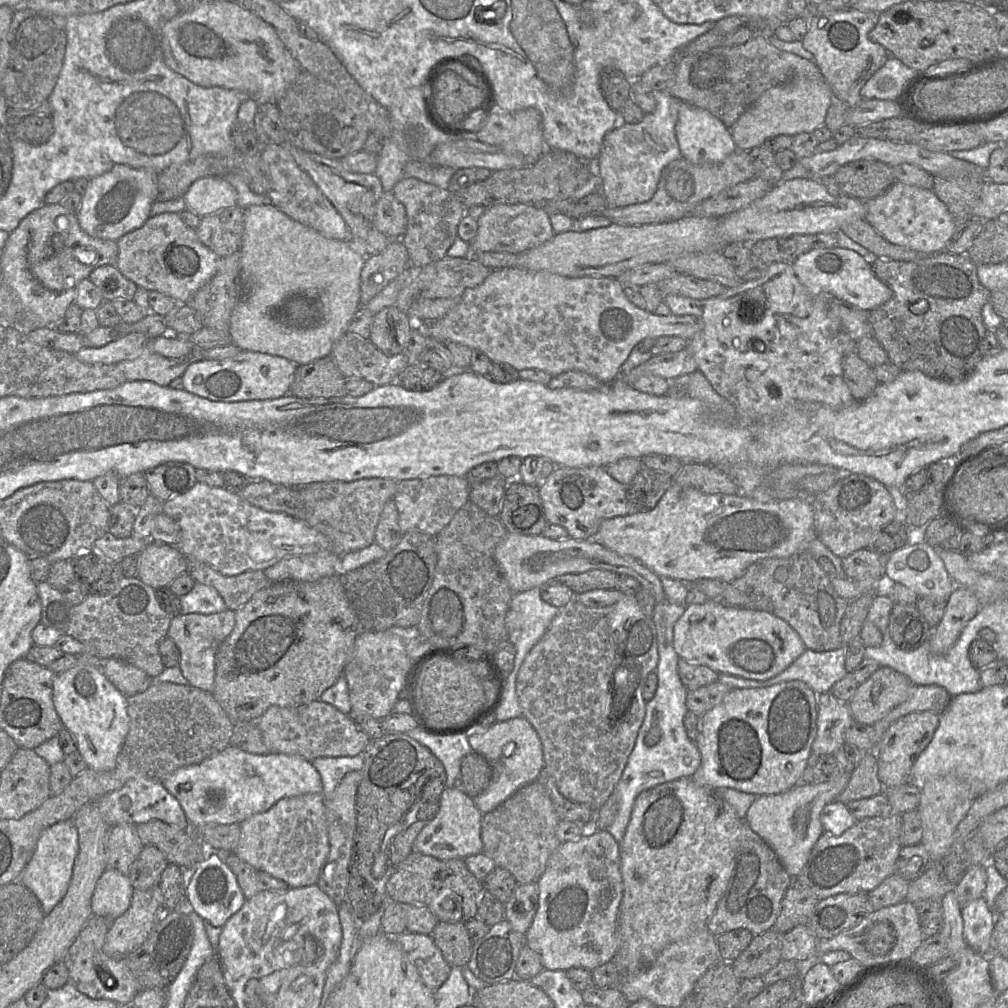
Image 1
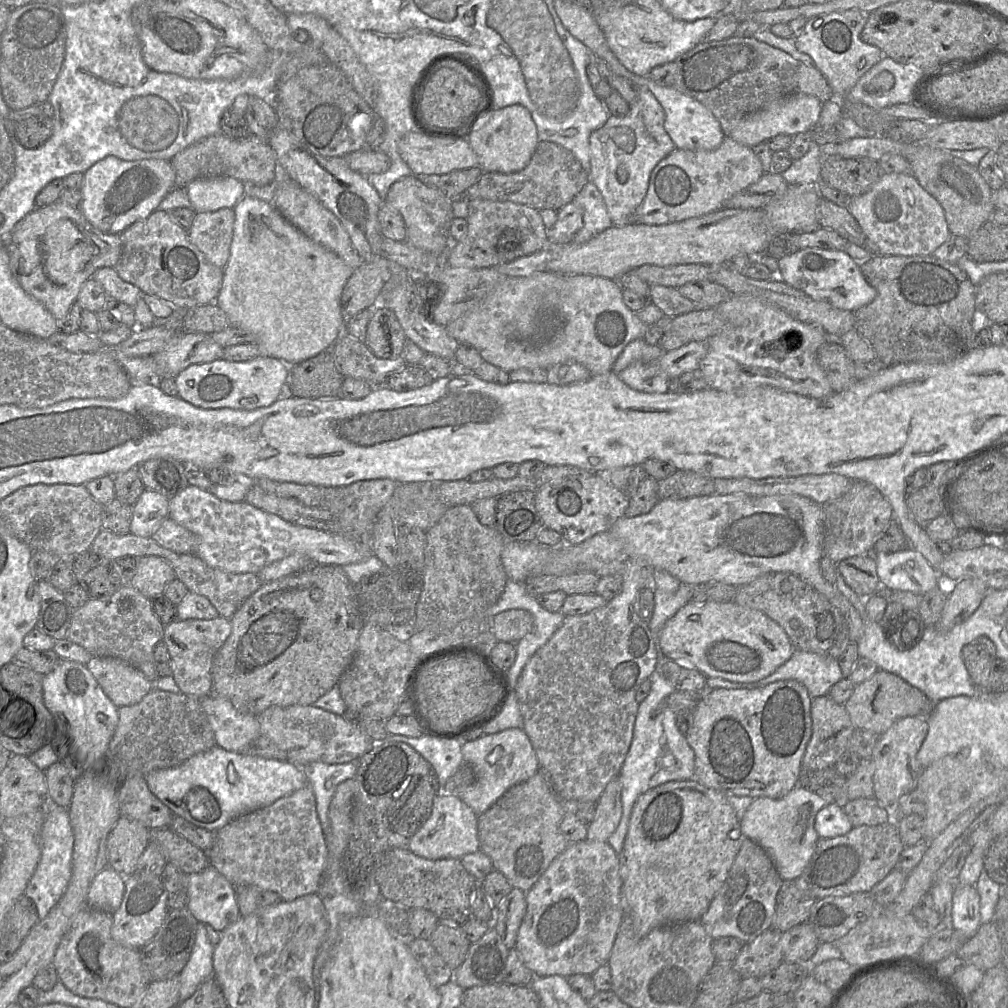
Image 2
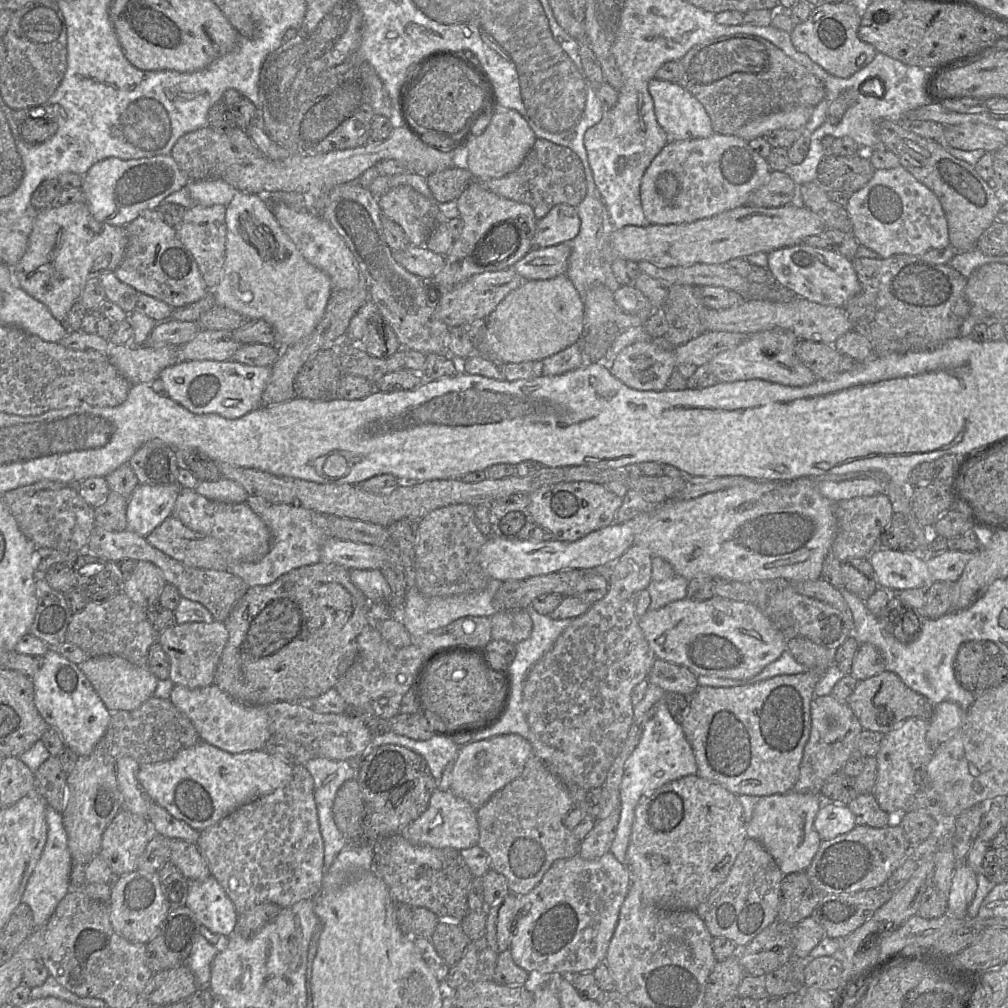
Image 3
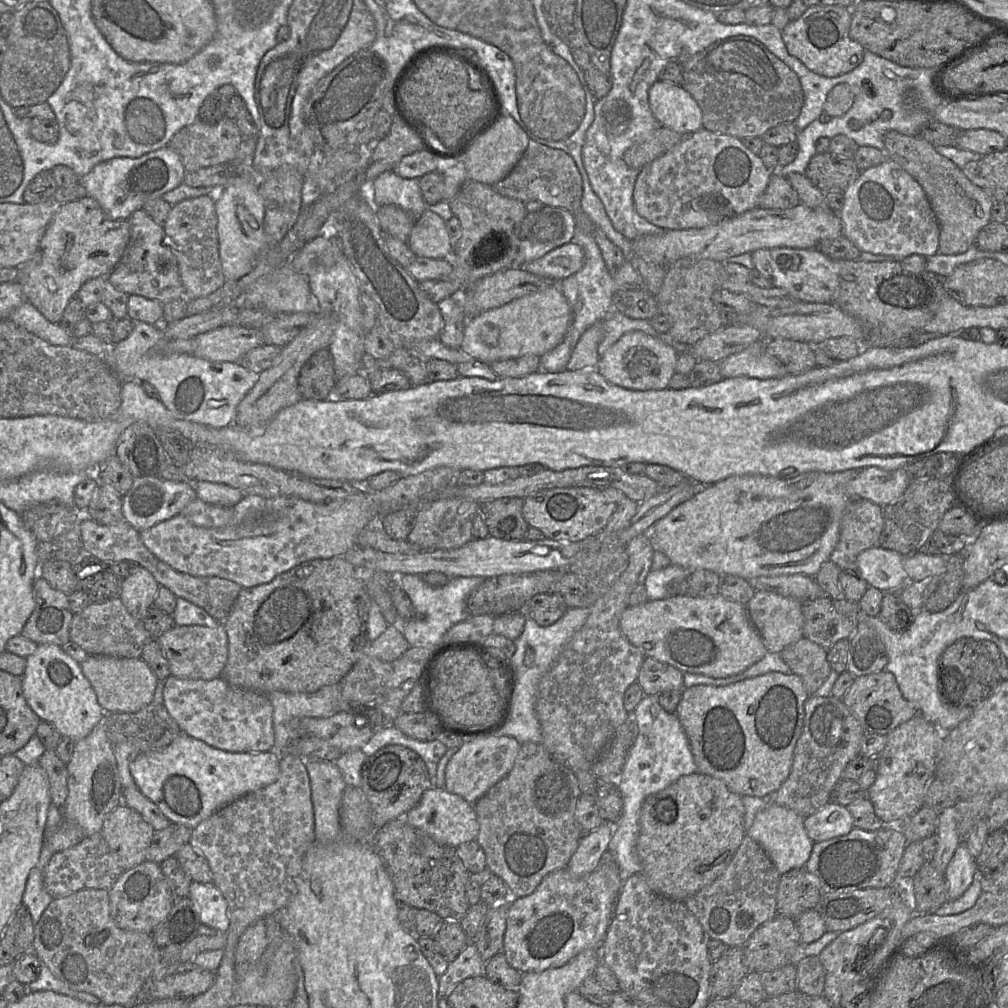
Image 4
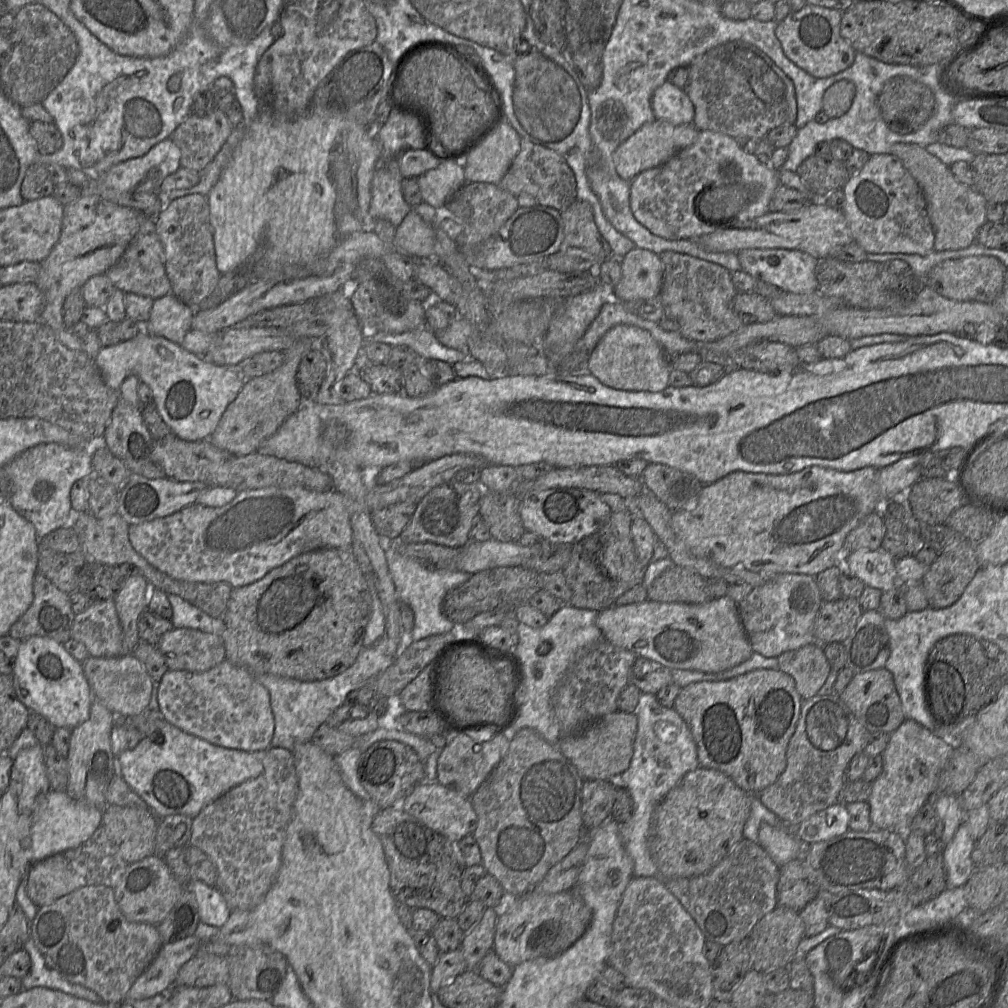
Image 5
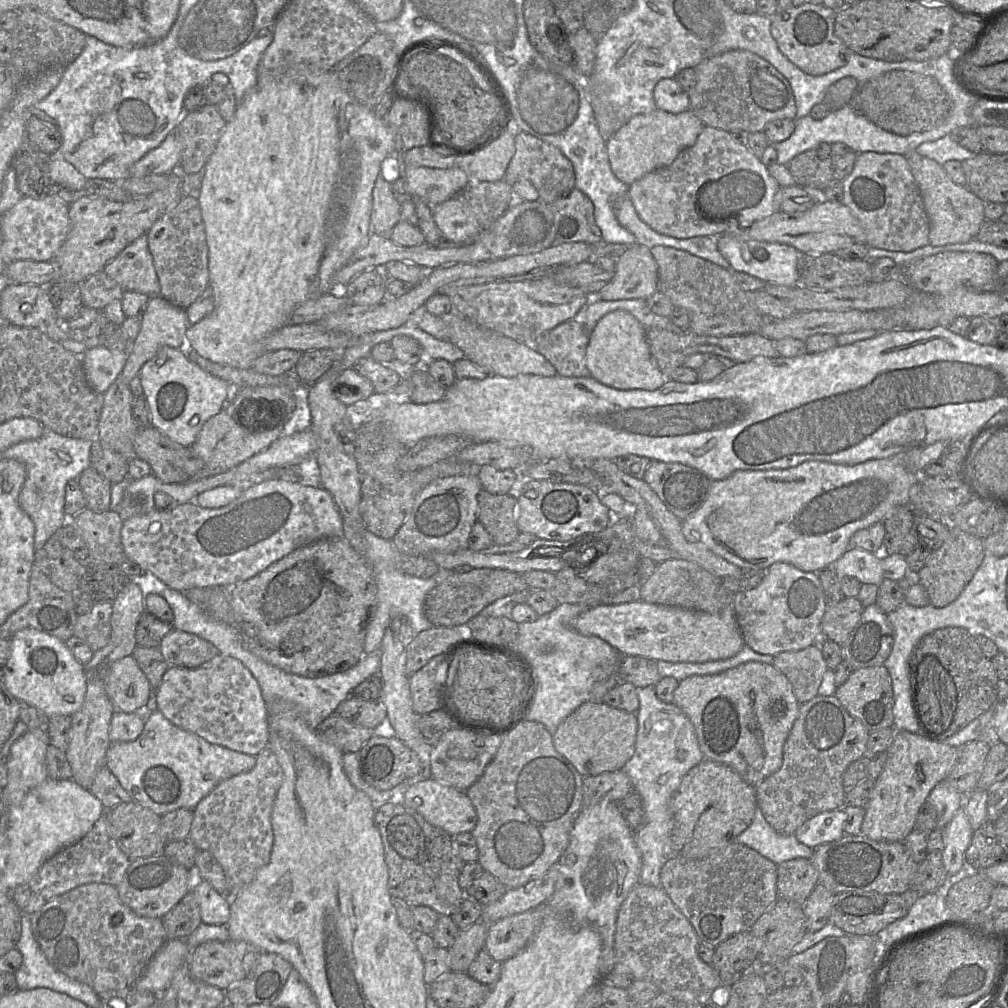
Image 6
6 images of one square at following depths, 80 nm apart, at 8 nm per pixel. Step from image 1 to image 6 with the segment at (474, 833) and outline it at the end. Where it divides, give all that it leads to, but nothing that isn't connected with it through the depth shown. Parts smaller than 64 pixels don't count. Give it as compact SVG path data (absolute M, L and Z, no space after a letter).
M434 778L412 785L403 796L403 804L420 814L428 823L455 837L464 832L472 832L478 817L476 809L466 792L447 786Z

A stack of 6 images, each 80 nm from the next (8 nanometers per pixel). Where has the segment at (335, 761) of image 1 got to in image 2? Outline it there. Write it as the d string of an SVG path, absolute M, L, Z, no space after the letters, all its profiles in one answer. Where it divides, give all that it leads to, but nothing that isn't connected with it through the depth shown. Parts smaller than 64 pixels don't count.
M314 761L303 767L315 799L318 818L326 839L330 842L329 807L338 785L356 776L358 762L327 764Z

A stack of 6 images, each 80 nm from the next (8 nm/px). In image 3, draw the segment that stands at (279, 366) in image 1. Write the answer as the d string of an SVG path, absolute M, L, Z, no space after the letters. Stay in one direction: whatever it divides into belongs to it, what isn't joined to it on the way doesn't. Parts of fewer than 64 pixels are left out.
M235 360L178 361L161 371L159 379L164 383L168 396L195 414L218 414L227 419L237 419L261 407L261 398L271 374L271 367L250 366Z

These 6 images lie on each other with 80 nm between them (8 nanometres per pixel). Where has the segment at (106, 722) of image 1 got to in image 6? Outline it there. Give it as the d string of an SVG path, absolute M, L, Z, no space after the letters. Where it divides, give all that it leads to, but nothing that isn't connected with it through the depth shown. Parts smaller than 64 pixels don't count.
M33 628L18 631L10 642L11 654L2 679L8 692L48 717L75 714L83 704L87 684L84 665L73 656L65 642Z

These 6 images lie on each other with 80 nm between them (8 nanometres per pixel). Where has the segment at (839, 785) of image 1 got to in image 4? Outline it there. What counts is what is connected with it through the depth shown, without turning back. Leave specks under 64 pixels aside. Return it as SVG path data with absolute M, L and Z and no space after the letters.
M768 801L767 807L757 813L751 828L746 832L747 836L763 847L781 875L805 867L811 855L815 842L807 834L804 819L795 811Z

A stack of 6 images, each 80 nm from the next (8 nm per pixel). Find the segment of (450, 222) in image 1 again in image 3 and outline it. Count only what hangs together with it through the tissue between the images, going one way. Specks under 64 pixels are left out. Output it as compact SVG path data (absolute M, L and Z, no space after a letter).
M408 185L390 188L378 201L382 215L399 224L415 246L424 246L442 220L439 203Z

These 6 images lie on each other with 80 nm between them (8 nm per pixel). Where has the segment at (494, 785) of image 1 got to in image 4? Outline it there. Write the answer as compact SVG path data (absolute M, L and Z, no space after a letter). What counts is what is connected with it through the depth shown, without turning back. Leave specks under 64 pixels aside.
M510 736L467 739L449 760L445 770L445 789L475 804L513 768L521 743Z

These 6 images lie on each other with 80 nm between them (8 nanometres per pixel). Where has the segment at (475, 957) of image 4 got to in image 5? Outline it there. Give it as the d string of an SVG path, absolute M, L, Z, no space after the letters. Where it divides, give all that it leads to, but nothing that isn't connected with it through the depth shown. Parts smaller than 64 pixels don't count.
M460 948L441 953L437 963L431 969L431 993L436 994L441 987L467 970L466 960Z

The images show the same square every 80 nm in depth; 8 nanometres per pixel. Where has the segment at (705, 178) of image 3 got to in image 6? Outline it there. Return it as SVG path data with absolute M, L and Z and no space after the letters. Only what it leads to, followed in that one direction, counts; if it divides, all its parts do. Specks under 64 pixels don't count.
M704 127L695 144L683 150L667 167L645 174L628 187L628 196L639 216L655 232L676 239L718 237L745 231L755 222L780 211L780 186L760 159L735 142L729 132Z

